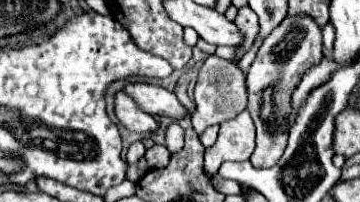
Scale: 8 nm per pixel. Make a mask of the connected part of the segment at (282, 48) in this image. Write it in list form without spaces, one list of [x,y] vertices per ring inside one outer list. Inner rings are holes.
[[[287,16],[279,28],[275,28],[259,48],[249,74],[249,114],[257,126],[257,146],[251,154],[251,164],[257,169],[271,168],[283,156],[289,136],[289,112],[291,112],[291,96],[297,88],[303,74],[317,66],[323,58],[323,42],[321,28],[307,16]]]

